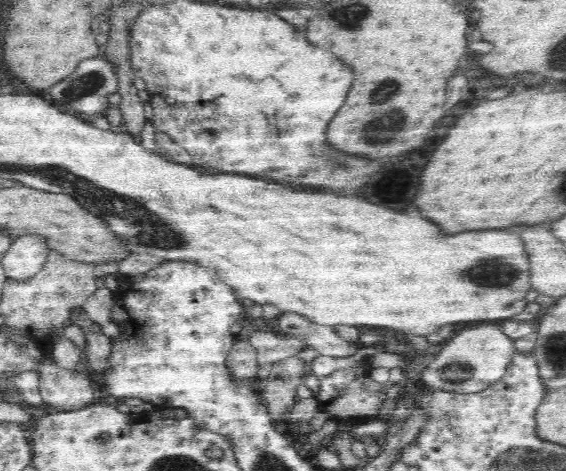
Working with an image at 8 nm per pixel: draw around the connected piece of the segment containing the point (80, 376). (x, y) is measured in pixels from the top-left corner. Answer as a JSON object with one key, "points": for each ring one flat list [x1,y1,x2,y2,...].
{"points":[[53,360,39,363,39,400,57,408,71,411,92,405,97,386,84,373,65,370]]}

